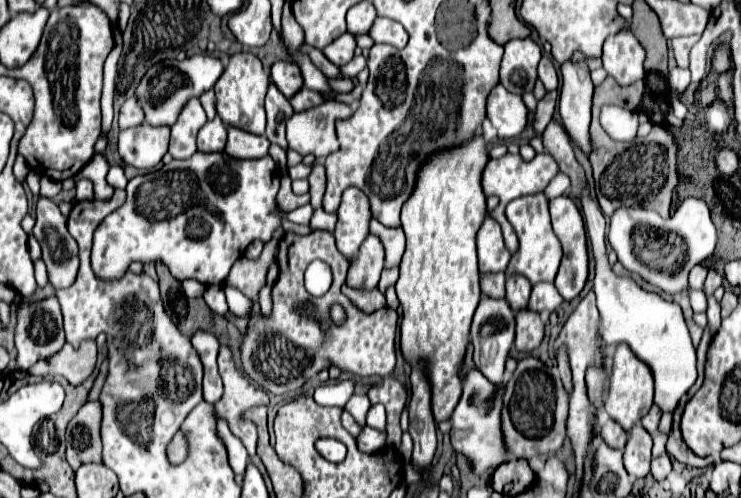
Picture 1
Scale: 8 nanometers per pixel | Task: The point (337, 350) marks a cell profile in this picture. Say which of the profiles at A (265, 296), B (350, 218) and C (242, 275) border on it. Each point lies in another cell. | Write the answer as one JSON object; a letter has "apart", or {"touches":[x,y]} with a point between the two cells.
{"A":{"touches":[272,305]},"B":{"touches":[338,250]},"C":{"touches":[240,291]}}

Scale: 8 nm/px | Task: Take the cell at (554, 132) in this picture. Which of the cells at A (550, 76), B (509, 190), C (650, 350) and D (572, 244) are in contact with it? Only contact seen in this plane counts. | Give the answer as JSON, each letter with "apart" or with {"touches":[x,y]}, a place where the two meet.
{"A":"apart","B":{"touches":[554,159]},"C":{"touches":[582,196]},"D":{"touches":[574,198]}}

